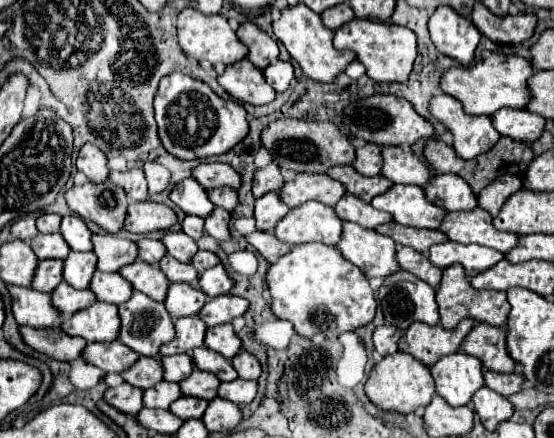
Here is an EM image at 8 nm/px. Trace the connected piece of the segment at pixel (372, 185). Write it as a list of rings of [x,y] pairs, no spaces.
[[[333,166],[333,168],[329,168],[327,174],[333,180],[341,182],[349,194],[353,194],[353,196],[357,196],[357,198],[361,198],[365,202],[369,202],[377,194],[387,192],[389,186],[393,184],[391,180],[385,180],[381,174],[379,176],[373,176],[373,178],[355,174],[351,166]]]

